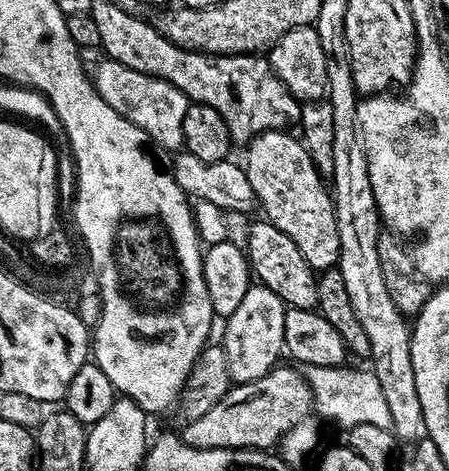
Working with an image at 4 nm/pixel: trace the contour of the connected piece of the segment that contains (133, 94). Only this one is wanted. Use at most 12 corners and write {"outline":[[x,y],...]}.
{"outline":[[103,57],[96,92],[165,150],[183,149],[186,94]]}

